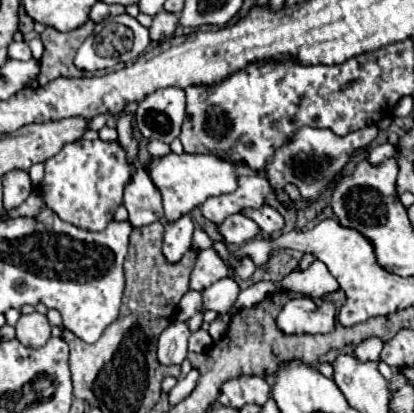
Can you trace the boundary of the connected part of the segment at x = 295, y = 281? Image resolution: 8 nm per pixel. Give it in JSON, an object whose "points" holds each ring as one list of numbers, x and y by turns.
{"points":[[319,260,313,262,307,270,293,270,281,282,277,282,277,290,293,290,299,294,307,294,313,298,323,298,335,290,339,290,337,280,331,276,327,266]]}

